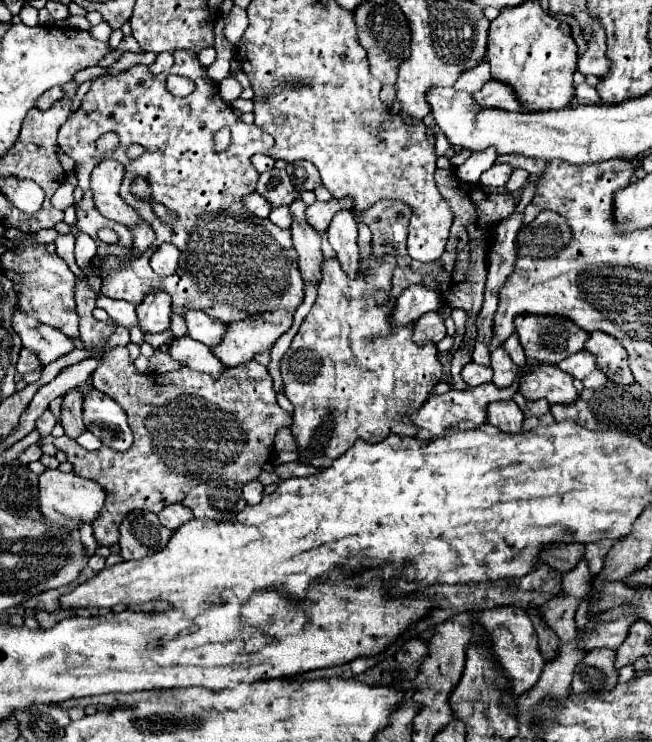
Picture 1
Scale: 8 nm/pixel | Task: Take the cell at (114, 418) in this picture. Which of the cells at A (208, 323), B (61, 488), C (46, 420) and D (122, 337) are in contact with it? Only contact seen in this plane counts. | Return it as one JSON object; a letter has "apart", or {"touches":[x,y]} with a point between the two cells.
{"A":"apart","B":"apart","C":"apart","D":"apart"}

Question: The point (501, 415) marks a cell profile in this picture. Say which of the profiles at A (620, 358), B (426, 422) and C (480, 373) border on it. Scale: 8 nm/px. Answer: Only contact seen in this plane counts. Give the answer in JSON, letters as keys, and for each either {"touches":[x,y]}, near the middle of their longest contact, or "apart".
{"A":"apart","B":{"touches":[493,402]},"C":"apart"}

